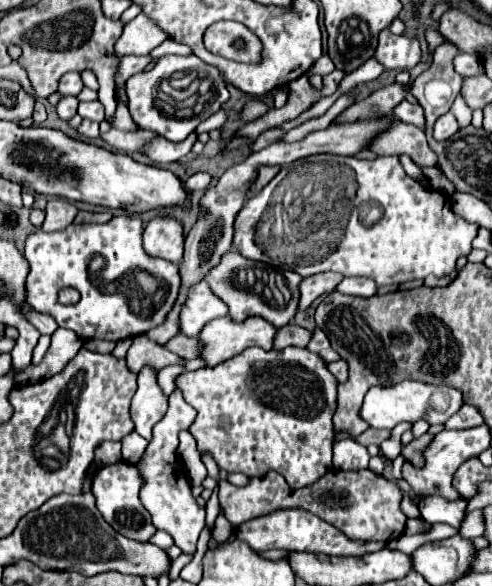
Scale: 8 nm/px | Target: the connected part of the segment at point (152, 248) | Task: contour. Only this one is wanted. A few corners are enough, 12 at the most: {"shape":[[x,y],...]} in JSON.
{"shape":[[172,218],[144,226],[150,256],[182,260],[182,226]]}

